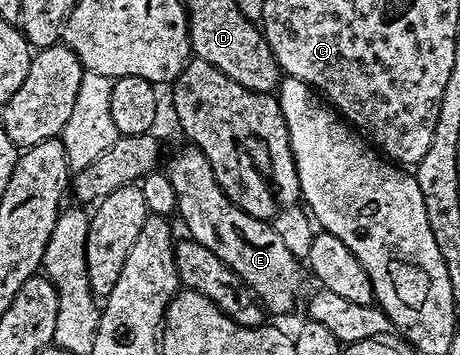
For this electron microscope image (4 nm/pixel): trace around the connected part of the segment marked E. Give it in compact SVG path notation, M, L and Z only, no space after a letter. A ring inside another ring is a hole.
M196 149L188 150L167 171L171 185L175 185L179 215L189 226L188 234L197 243L211 249L215 257L222 259L249 286L256 302L270 316L287 314L305 279L301 272L302 264L293 256L291 249L287 249L283 237L279 237L272 225L264 219L251 217L225 196L205 154Z

